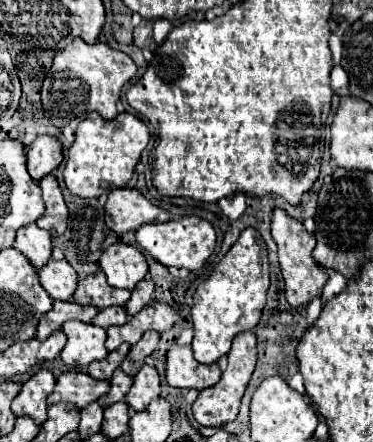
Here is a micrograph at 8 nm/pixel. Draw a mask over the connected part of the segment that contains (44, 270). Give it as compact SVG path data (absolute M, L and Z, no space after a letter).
M49 259L49 263L39 269L39 279L53 301L71 301L77 289L77 273L65 259Z

